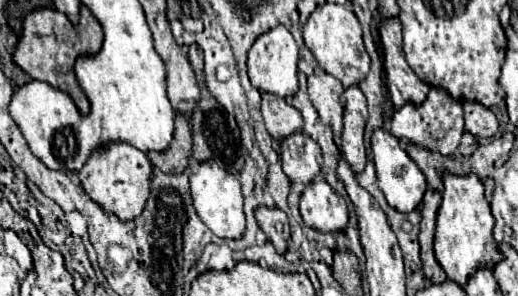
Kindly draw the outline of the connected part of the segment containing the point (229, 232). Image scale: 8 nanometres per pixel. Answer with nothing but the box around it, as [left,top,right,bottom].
[191,160,245,240]

